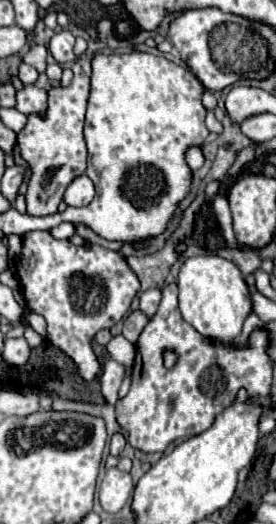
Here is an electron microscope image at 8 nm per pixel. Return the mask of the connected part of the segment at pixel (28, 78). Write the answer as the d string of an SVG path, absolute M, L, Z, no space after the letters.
M22 64L20 70L18 70L18 78L22 80L22 84L34 84L36 78L38 78L38 72L34 66L30 64Z

